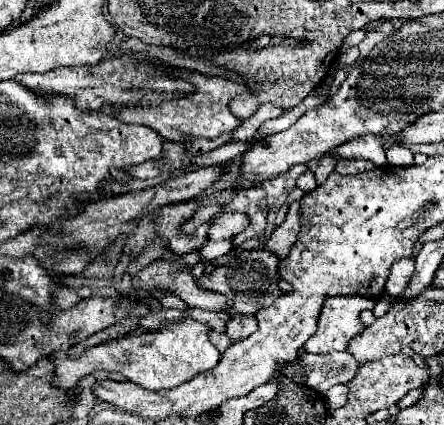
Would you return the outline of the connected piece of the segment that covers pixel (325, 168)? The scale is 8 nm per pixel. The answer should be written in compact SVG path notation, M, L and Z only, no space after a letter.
M323 156L317 170L315 170L315 178L317 178L317 184L323 184L323 180L335 170L335 164L337 164L337 158L335 156Z

